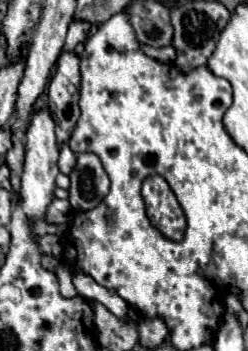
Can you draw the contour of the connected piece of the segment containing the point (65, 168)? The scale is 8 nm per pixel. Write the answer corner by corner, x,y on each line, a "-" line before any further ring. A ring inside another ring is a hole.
61,148
61,156
59,156
59,170
63,174
69,174
73,168
75,168
75,162
77,162
77,156
75,152
71,152
71,148

